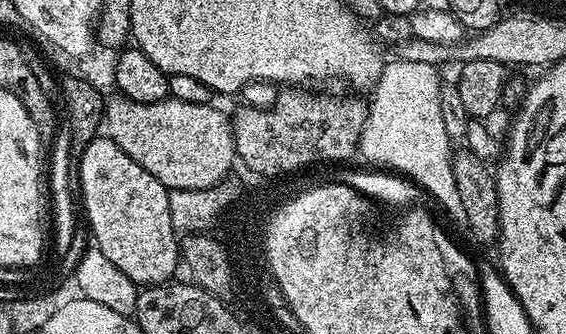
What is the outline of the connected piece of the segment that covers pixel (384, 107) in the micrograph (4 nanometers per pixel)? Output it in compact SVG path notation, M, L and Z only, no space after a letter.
M400 59L390 60L383 67L377 84L371 90L373 101L368 102L367 123L361 132L359 146L360 160L370 161L373 167L392 171L404 178L409 178L432 196L458 223L464 222L462 200L452 173L453 158L449 149L449 129L445 126L445 109L441 106L441 77L438 66L427 63L407 63Z

